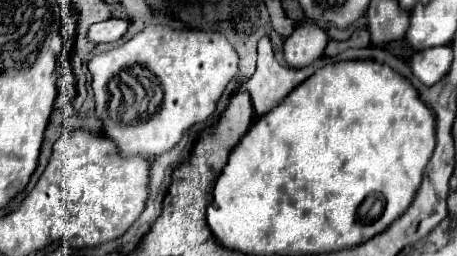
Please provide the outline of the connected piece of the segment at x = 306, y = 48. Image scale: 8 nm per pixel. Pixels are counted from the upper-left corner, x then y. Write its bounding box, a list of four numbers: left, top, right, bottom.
[284,23,328,67]

